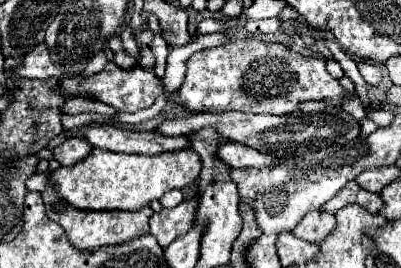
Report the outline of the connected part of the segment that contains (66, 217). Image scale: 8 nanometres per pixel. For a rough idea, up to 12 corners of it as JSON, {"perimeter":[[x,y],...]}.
{"perimeter":[[49,172],[27,180],[49,220],[79,250],[121,244],[149,232],[147,206],[137,212],[87,212],[67,206]]}

